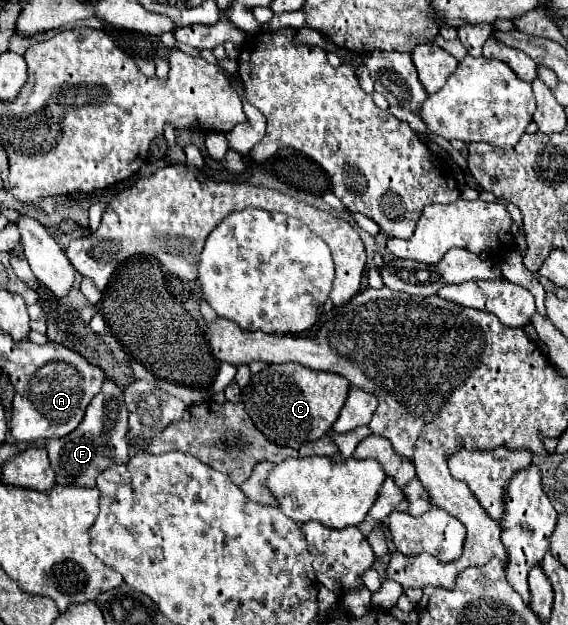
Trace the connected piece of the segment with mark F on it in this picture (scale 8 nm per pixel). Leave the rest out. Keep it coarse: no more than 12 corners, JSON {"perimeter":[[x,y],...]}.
{"perimeter":[[106,378],[84,422],[46,442],[56,484],[96,486],[128,462],[122,388]]}

